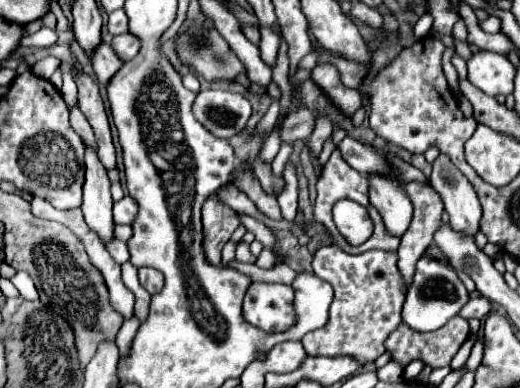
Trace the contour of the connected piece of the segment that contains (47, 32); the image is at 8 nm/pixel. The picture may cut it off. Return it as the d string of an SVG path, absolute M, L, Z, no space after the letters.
M43 27L32 36L23 36L19 42L21 47L49 47L55 44L58 36L55 30Z

